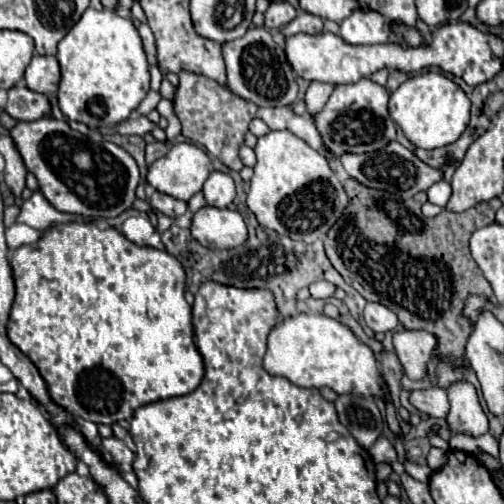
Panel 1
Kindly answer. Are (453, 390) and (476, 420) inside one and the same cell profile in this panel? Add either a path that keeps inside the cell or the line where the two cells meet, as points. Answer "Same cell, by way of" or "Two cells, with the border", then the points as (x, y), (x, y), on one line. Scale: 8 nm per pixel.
Same cell, by way of (468, 402)

